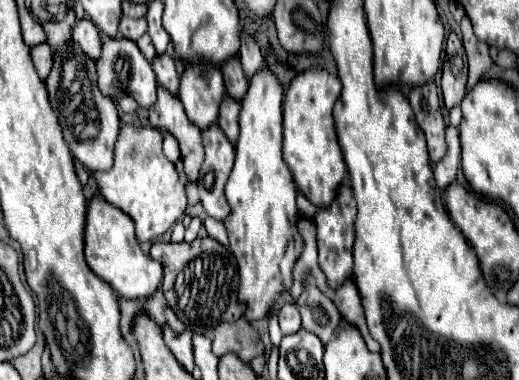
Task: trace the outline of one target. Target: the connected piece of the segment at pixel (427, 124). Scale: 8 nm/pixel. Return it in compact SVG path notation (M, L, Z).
M426 82L422 86L414 86L410 90L410 104L416 116L418 126L426 134L428 142L428 154L430 160L436 164L442 160L446 152L446 142L444 142L444 118L440 110L440 100L438 100L438 88L434 82Z

